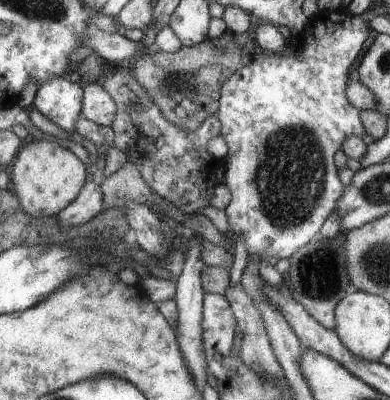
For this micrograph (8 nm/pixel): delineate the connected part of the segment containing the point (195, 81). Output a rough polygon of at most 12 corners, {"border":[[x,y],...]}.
{"border":[[255,24],[131,63],[168,122],[197,129],[255,53]]}

